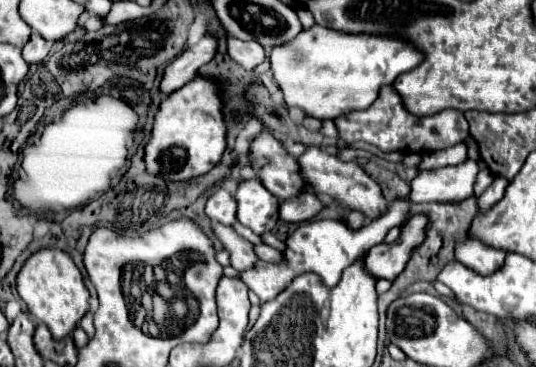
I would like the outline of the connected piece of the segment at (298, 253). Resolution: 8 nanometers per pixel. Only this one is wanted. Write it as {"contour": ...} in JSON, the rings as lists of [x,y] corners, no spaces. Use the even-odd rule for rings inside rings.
{"contour":[[[394,201],[394,203],[390,203],[390,209],[380,219],[370,221],[368,225],[364,225],[362,229],[358,229],[354,233],[350,229],[346,229],[344,223],[334,221],[334,219],[304,223],[296,231],[286,235],[286,239],[284,239],[286,249],[282,251],[282,261],[278,261],[278,263],[258,261],[258,263],[254,263],[252,269],[242,271],[240,279],[246,283],[246,287],[250,291],[254,291],[258,295],[258,299],[262,303],[274,299],[278,293],[282,293],[286,289],[286,285],[290,285],[290,281],[294,281],[294,277],[298,277],[302,273],[318,275],[322,279],[322,283],[332,289],[340,281],[342,271],[348,265],[352,265],[354,261],[358,261],[362,255],[366,255],[370,251],[370,247],[382,243],[386,239],[388,231],[392,227],[398,227],[404,221],[406,213],[408,213],[408,203]]]}

